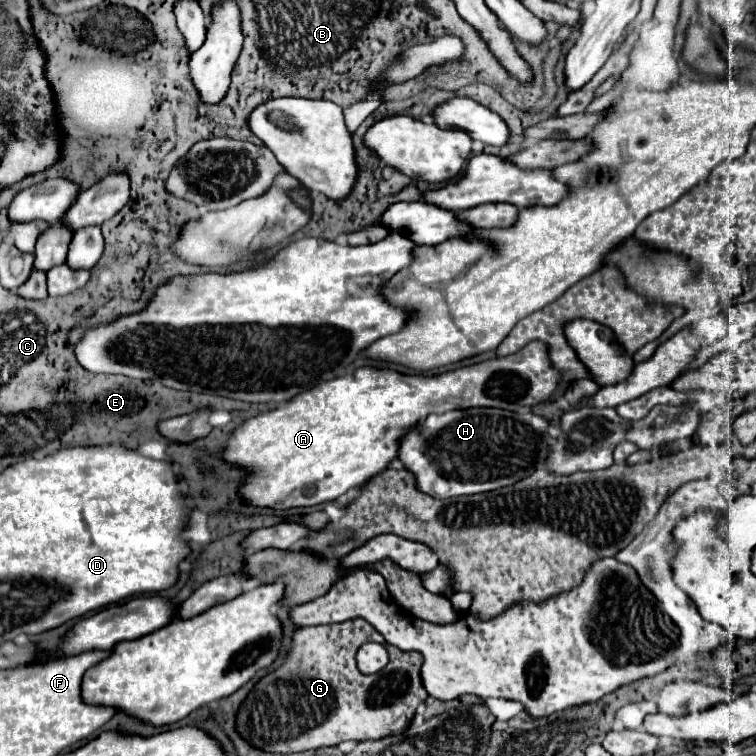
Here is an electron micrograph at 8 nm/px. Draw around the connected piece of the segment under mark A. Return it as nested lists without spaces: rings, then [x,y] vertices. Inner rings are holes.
[[[529,342],[527,346],[523,346],[519,352],[515,354],[509,354],[509,356],[503,356],[503,358],[491,358],[491,360],[483,360],[483,362],[477,362],[477,364],[471,364],[471,366],[463,366],[463,368],[455,368],[455,370],[449,370],[449,372],[443,372],[443,374],[437,374],[437,376],[425,376],[425,374],[401,374],[393,368],[379,368],[379,366],[361,366],[357,368],[353,374],[345,374],[345,376],[339,376],[335,380],[327,380],[319,386],[315,386],[315,390],[307,390],[303,394],[297,394],[293,400],[289,400],[287,404],[281,404],[279,408],[271,410],[271,412],[265,412],[265,414],[259,414],[259,416],[253,416],[249,420],[245,420],[241,424],[239,430],[233,432],[233,436],[227,440],[225,444],[225,452],[223,456],[229,460],[229,462],[235,462],[235,464],[241,464],[249,470],[253,470],[255,474],[247,480],[247,484],[241,488],[241,494],[243,498],[247,498],[251,504],[257,504],[257,506],[271,506],[274,511],[285,511],[292,508],[299,508],[299,506],[313,506],[313,504],[323,504],[323,502],[329,502],[329,500],[337,500],[339,496],[343,496],[349,488],[353,486],[359,486],[363,482],[367,482],[369,478],[377,476],[379,472],[387,470],[389,464],[397,458],[399,454],[399,446],[401,446],[401,438],[417,428],[421,422],[425,422],[425,418],[435,412],[435,414],[443,414],[443,412],[449,412],[449,410],[467,410],[467,408],[475,408],[475,406],[493,406],[493,408],[503,408],[503,410],[519,410],[519,406],[523,408],[533,408],[545,400],[551,398],[551,394],[555,390],[559,390],[563,382],[563,370],[557,370],[549,358],[549,350],[547,350],[547,344],[545,342]]]

